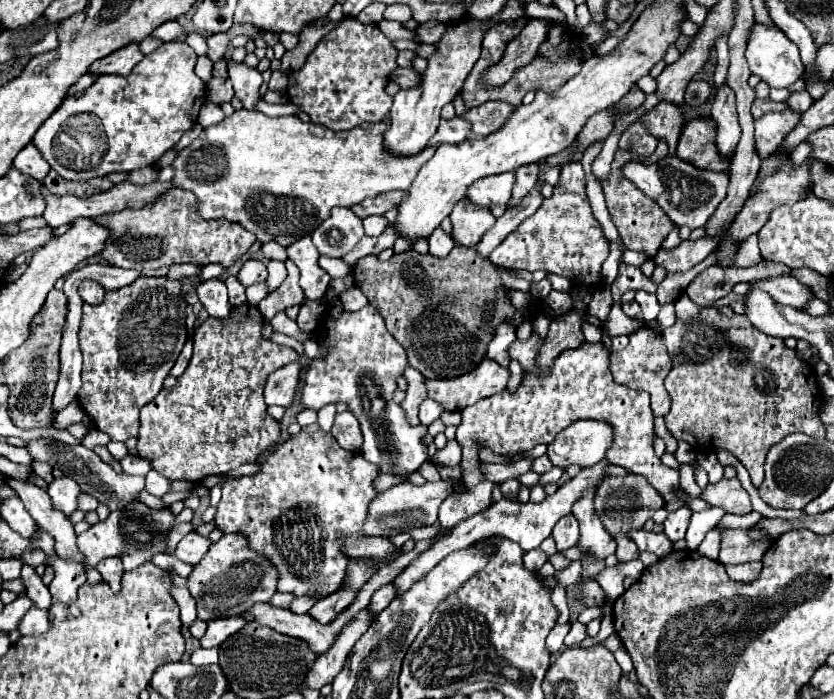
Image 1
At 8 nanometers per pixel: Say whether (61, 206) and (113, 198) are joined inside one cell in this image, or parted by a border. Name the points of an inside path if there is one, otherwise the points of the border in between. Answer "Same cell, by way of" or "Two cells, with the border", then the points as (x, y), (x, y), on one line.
Same cell, by way of (87, 202)

